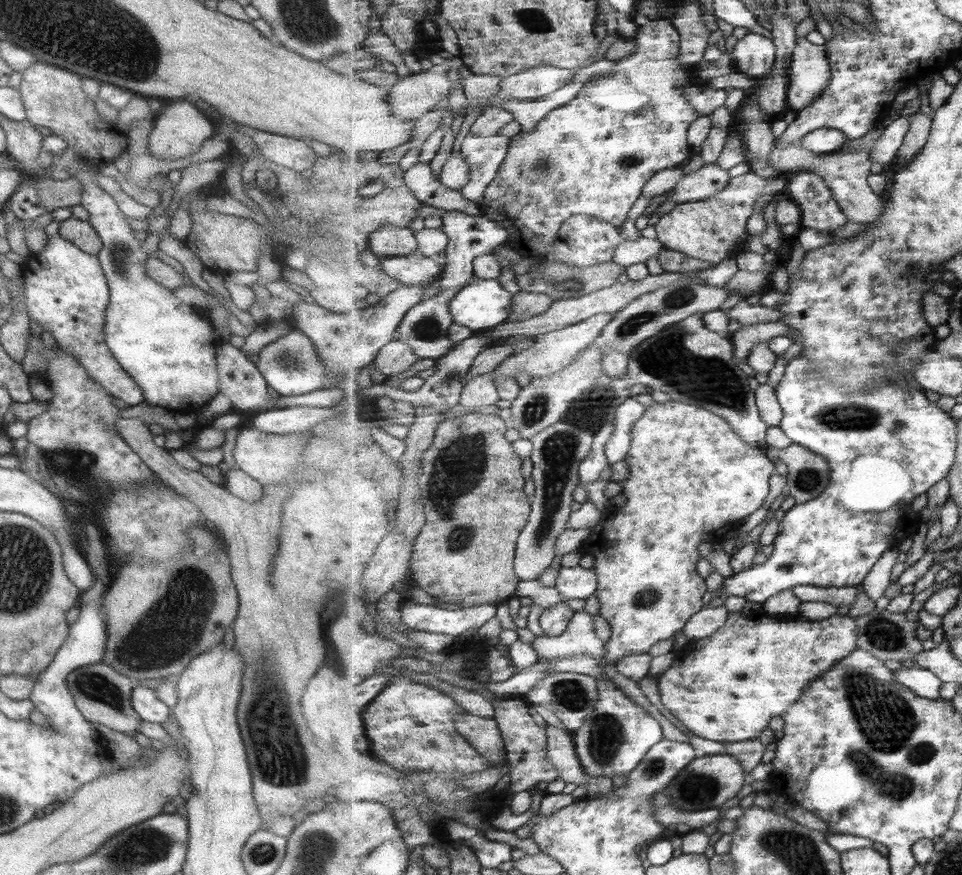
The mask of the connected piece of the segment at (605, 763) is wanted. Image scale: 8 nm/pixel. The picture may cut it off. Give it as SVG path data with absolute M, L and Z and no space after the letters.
M599 663L600 675L596 676L600 686L600 705L586 719L585 725L574 735L577 751L588 775L592 777L630 777L643 764L647 754L664 740L662 724L638 705L626 692L618 688L609 678L604 663Z

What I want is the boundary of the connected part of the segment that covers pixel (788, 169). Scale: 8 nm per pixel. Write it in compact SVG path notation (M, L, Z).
M882 124L870 132L864 138L864 144L859 150L843 150L838 153L816 153L804 149L804 140L792 145L784 145L781 138L777 138L774 151L770 155L774 170L778 174L796 173L796 172L816 172L824 178L835 194L835 199L839 200L840 207L846 212L848 221L853 223L874 224L882 220L882 212L886 208L886 201L882 200L882 195L878 196L870 186L869 179L872 177L872 150L876 148L878 140L882 133L888 128L887 124Z

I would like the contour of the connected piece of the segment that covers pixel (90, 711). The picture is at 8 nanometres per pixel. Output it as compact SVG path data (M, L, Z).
M98 662L90 666L82 666L68 674L66 685L74 696L76 707L91 722L112 728L118 732L139 732L140 715L132 708L132 691L136 682L120 675L110 666Z

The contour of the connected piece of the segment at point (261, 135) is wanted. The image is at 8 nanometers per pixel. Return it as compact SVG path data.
M259 130L252 136L259 153L270 162L296 170L300 174L310 174L318 156L301 140Z

